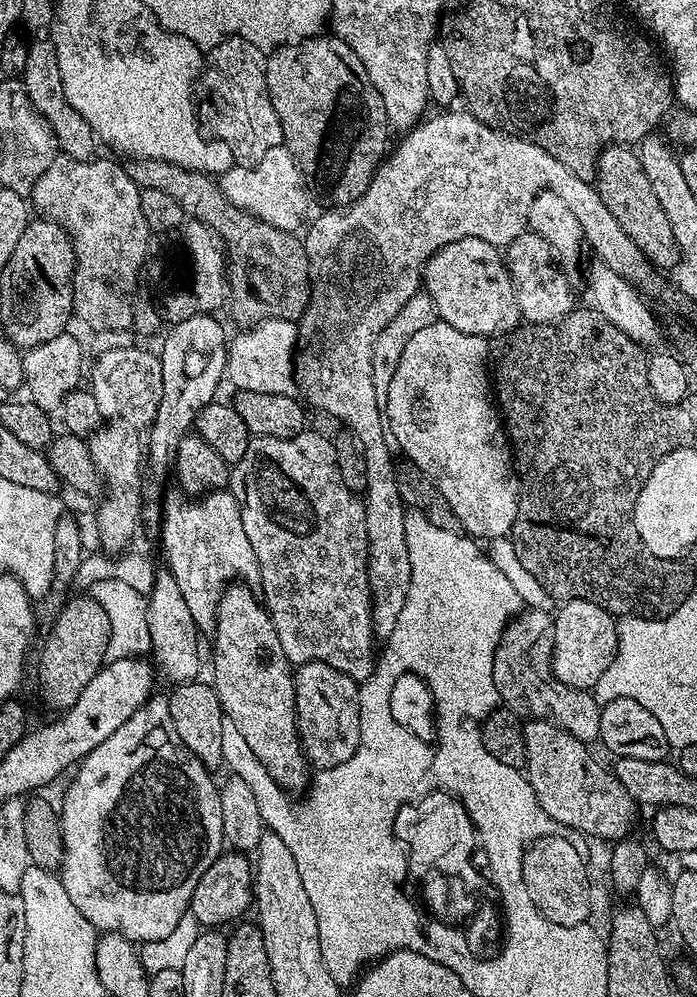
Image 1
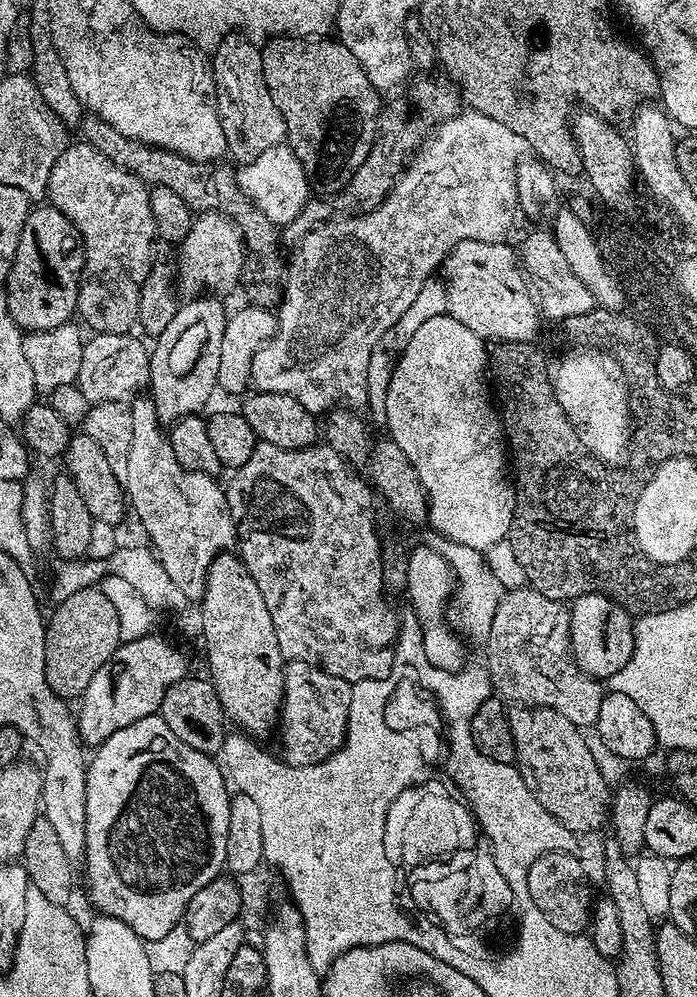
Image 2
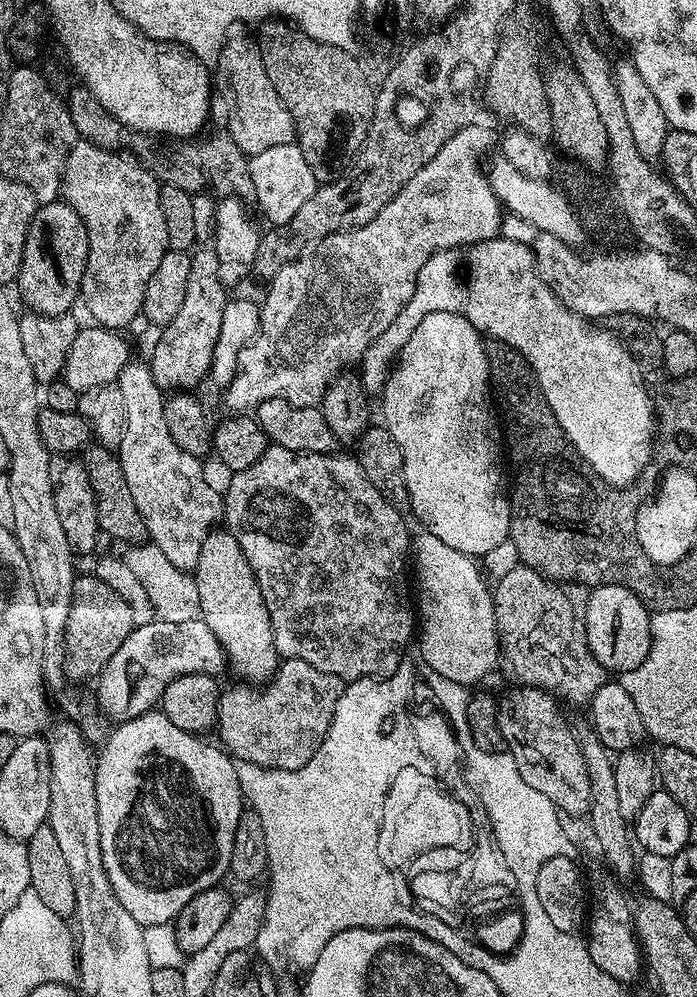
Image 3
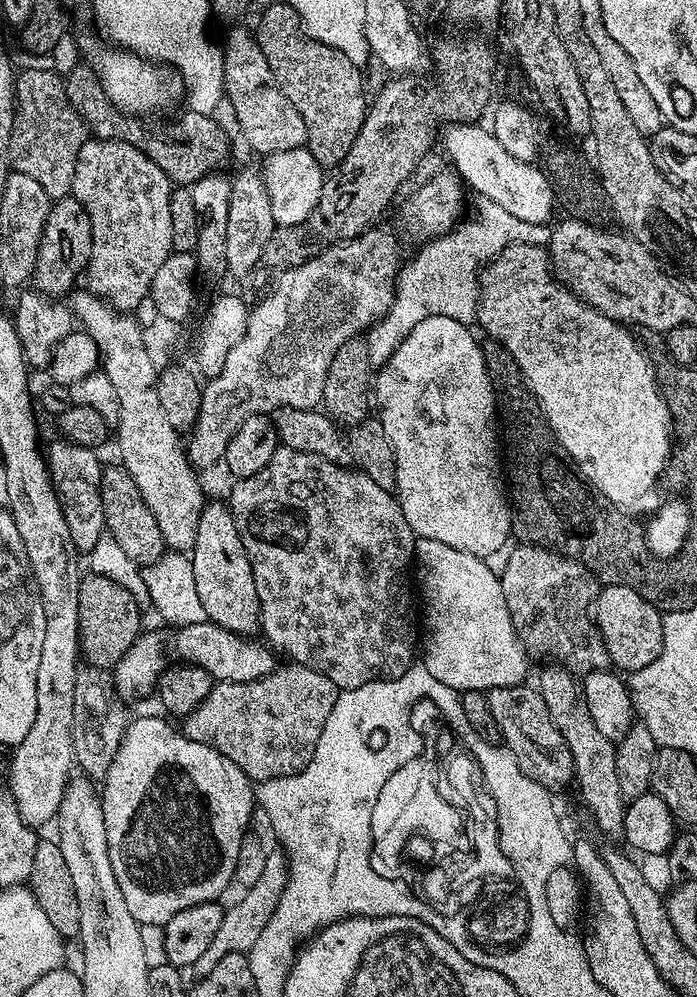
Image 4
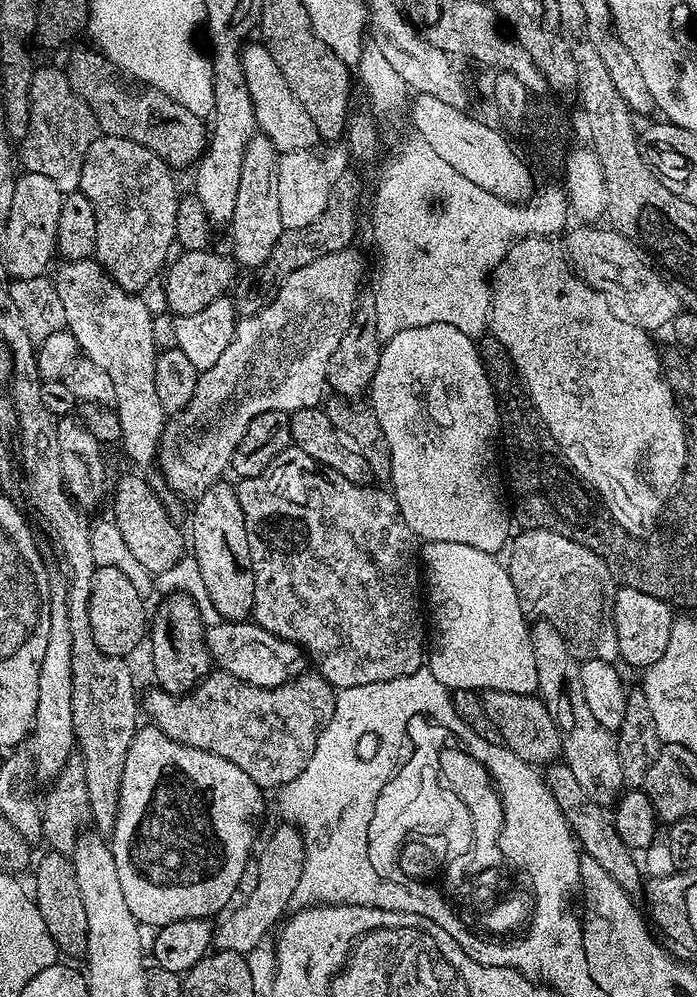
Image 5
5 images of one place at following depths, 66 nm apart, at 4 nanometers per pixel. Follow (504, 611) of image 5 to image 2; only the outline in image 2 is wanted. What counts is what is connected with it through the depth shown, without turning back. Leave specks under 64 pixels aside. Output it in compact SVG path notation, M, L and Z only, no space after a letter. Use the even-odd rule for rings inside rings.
M418 546L407 555L407 586L406 596L411 599L412 609L423 630L423 649L426 650L427 661L438 669L457 672L463 667L463 641L447 622L447 606L455 591L455 576L450 565L435 547Z

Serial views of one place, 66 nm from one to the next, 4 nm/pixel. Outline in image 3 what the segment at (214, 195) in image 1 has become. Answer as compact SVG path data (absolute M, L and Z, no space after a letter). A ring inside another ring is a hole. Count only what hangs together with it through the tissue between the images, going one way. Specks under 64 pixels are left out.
M76 86L76 89L69 96L66 96L66 103L70 118L74 122L74 130L79 139L90 142L99 148L123 150L127 155L135 156L145 168L149 168L156 175L156 179L160 181L161 185L178 186L178 190L189 194L200 194L205 189L213 188L213 190L208 190L211 190L220 198L236 197L245 202L253 199L254 182L250 178L250 170L248 169L249 157L245 156L238 146L238 142L234 142L234 138L228 135L227 131L220 130L220 132L214 133L213 136L205 135L203 138L161 138L152 135L151 132L134 132L122 122L118 122L118 118L110 115L102 106L102 102L93 98L87 88L83 86Z

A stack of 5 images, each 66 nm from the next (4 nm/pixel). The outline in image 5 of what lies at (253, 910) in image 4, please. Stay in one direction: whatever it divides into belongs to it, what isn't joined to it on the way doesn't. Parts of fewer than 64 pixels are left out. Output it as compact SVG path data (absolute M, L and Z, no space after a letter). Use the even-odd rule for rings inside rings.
M280 822L280 825L269 834L268 845L261 852L259 849L254 862L258 866L258 886L254 886L254 890L243 897L244 901L240 905L237 903L223 917L225 920L221 924L215 925L214 944L219 951L246 954L254 950L259 944L265 943L267 936L264 935L272 927L275 929L289 911L294 890L298 890L298 878L302 878L304 865L304 839L300 829L291 823Z

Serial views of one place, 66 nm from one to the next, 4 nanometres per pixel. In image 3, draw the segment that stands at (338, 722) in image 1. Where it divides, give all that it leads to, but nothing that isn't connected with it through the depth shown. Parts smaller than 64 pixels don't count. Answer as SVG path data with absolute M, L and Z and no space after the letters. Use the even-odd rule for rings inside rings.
M301 660L279 661L277 670L271 680L263 687L236 686L225 691L220 698L220 709L216 715L216 728L220 732L219 743L237 761L256 764L260 768L277 768L278 770L298 770L314 758L318 746L326 738L330 730L330 722L334 718L334 710L338 706L338 698L344 693L345 681L334 678L334 674L326 674L310 662Z

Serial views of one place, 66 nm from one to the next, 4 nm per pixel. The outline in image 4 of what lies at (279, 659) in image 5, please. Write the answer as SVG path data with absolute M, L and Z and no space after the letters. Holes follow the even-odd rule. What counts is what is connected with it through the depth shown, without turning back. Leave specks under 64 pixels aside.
M211 622L177 627L172 636L172 652L180 662L196 664L208 671L213 681L233 680L234 682L254 682L276 671L278 656L263 639L248 634L237 634Z

